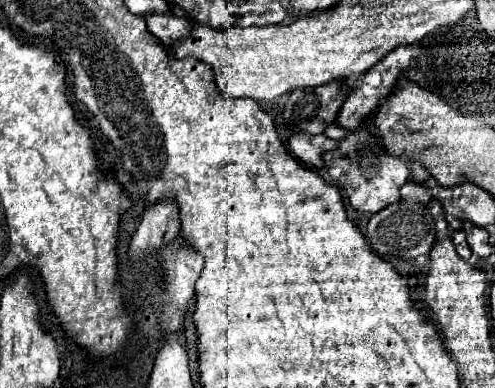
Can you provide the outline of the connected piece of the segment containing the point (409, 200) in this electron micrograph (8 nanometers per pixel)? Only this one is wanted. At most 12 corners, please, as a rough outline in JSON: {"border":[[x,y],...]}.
{"border":[[409,181],[369,219],[367,243],[401,275],[435,243],[431,195]]}

